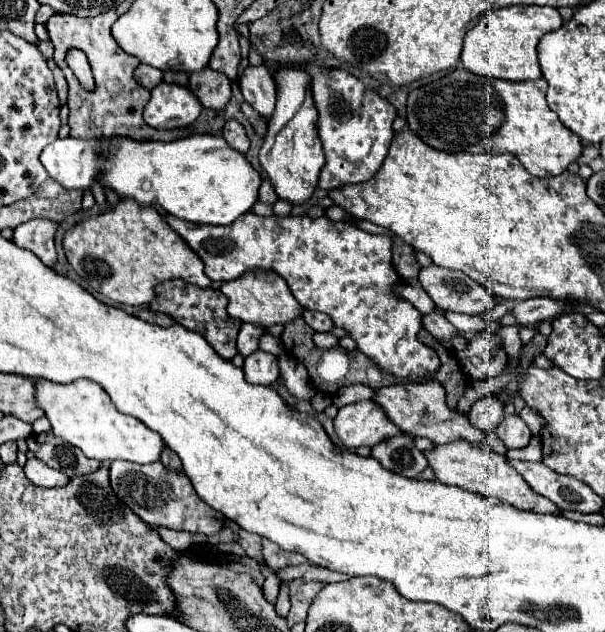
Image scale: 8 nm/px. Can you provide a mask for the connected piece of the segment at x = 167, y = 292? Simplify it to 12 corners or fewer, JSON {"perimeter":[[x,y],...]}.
{"perimeter":[[157,285],[151,311],[197,331],[223,357],[237,355],[241,321],[219,289]]}

